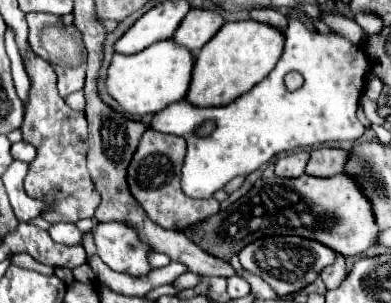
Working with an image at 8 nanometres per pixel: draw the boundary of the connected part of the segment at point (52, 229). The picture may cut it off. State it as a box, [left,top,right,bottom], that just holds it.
[48,222,83,245]

